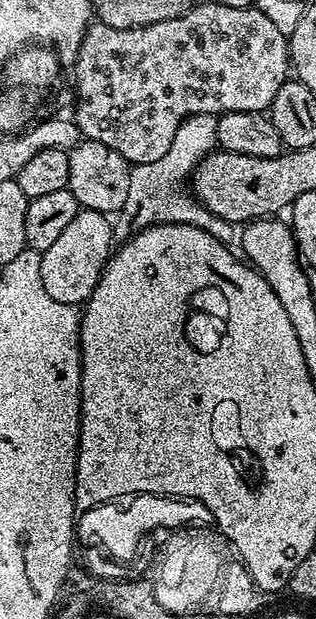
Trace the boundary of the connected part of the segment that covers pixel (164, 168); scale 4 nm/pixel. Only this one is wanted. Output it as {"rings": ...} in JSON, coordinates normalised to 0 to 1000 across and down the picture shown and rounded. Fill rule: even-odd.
{"rings":[[[658,184],[598,187],[557,210],[557,223],[544,223],[544,236],[532,236],[532,242],[516,252],[494,255],[494,262],[478,265],[430,265],[415,270],[411,292],[405,294],[405,320],[392,320],[392,333],[380,344],[380,354],[411,367],[411,372],[446,372],[494,362],[592,362],[595,365],[620,365],[633,372],[671,378],[671,384],[706,391],[728,391],[737,381],[744,386],[744,363],[722,360],[709,352],[684,352],[684,346],[671,346],[652,334],[630,330],[611,315],[589,313],[589,317],[576,317],[576,309],[585,304],[592,309],[592,292],[614,283],[614,270],[655,249],[680,244],[687,231],[690,189],[661,187]]]}

